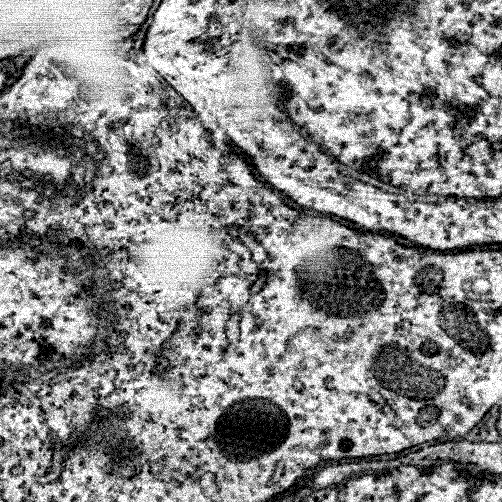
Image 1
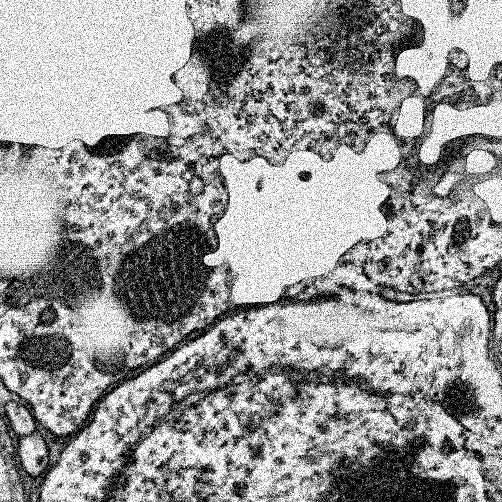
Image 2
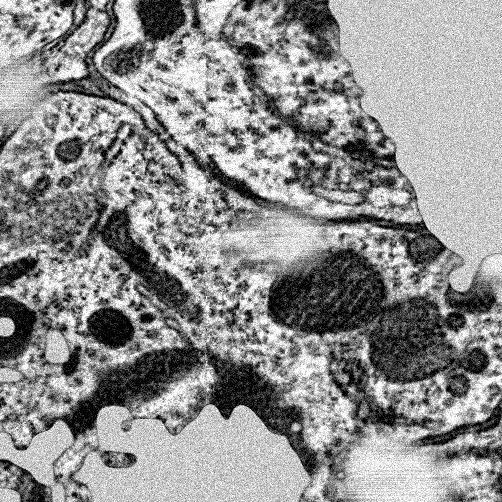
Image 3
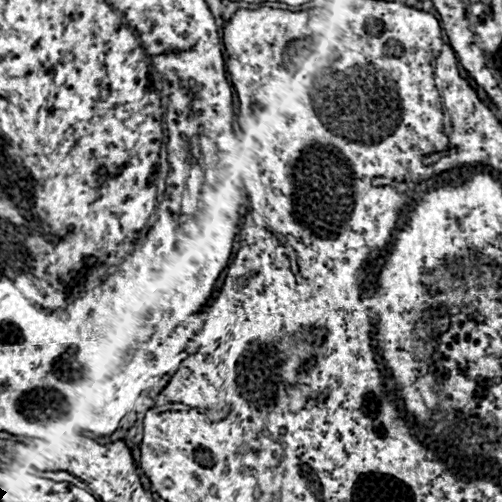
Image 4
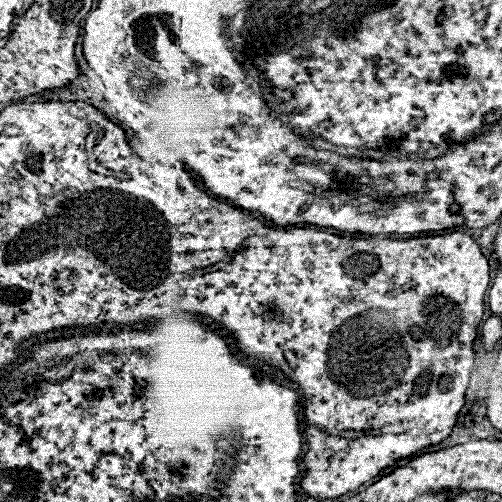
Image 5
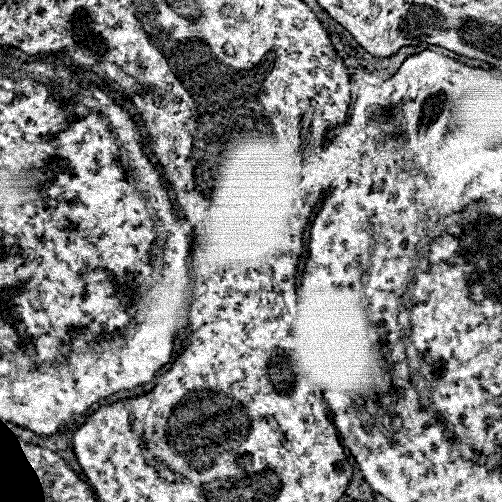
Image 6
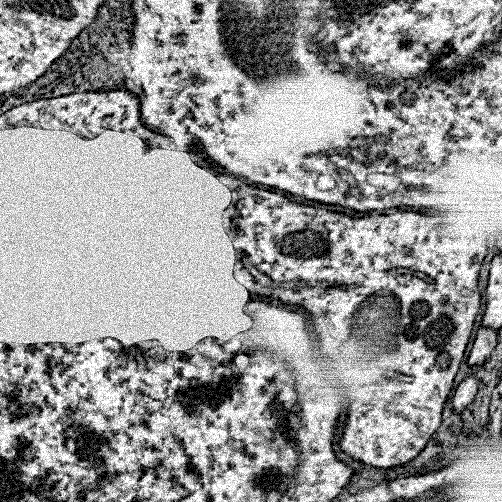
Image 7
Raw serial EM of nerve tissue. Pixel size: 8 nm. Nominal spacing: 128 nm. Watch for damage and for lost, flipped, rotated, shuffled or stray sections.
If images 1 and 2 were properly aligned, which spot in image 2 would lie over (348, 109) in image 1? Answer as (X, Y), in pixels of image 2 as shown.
(283, 414)

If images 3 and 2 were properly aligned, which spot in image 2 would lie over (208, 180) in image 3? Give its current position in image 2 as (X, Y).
(328, 281)

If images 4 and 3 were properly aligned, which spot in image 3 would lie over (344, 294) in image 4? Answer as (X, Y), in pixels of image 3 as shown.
(218, 312)

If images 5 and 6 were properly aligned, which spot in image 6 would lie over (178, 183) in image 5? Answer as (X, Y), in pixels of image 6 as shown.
(305, 189)

